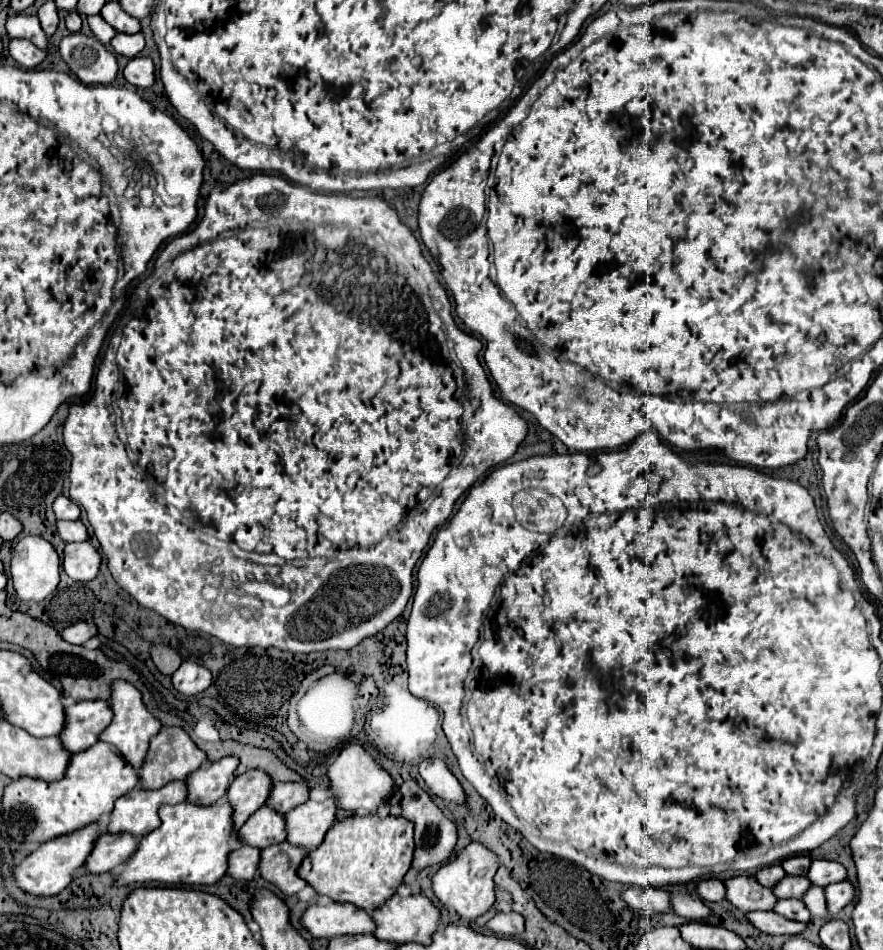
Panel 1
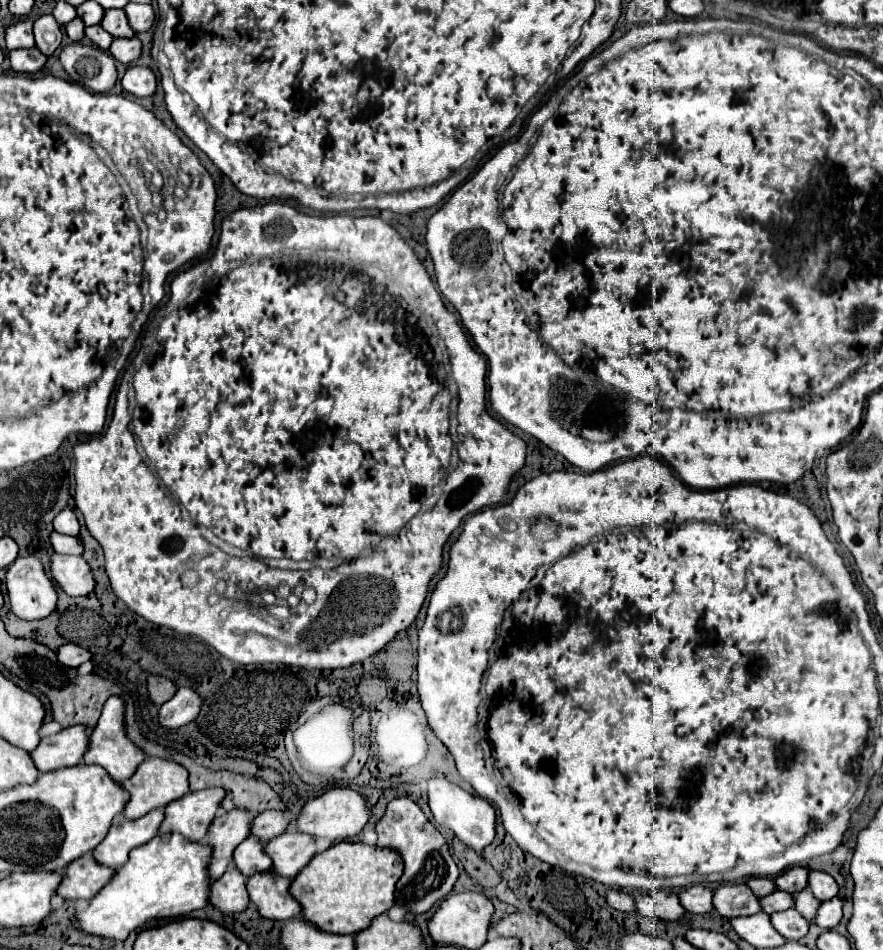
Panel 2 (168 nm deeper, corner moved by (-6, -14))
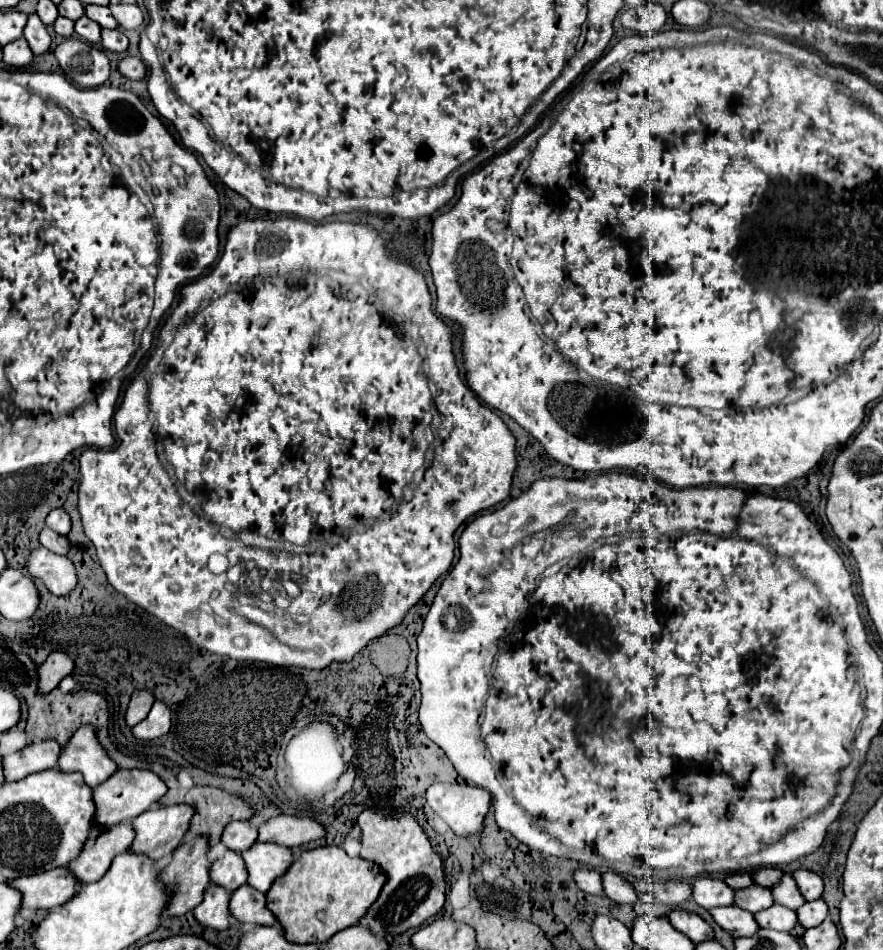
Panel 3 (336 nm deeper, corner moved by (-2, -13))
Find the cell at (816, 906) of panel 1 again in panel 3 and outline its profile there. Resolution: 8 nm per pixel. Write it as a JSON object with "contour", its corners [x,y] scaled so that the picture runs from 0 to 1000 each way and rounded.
{"contour":[[[890,919],[883,925],[883,929],[874,934],[874,942],[877,942],[877,948],[881,948],[883,953],[888,953],[892,957],[901,957],[913,951],[911,942],[906,942],[906,936],[901,934],[901,927],[897,925],[895,919]]]}

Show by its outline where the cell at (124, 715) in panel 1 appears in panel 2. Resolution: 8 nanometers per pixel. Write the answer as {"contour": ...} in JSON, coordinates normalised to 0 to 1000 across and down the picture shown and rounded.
{"contour":[[[125,733],[120,737],[116,754],[100,777],[102,781],[100,781],[100,789],[95,792],[95,804],[111,804],[120,808],[122,817],[127,817],[127,821],[131,823],[145,821],[154,813],[154,808],[161,804],[161,800],[165,798],[161,789],[154,787],[140,773],[140,739],[134,733]]]}

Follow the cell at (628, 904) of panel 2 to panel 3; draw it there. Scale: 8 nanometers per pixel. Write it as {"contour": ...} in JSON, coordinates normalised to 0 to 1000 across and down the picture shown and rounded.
{"contour":[[[655,915],[650,917],[650,925],[655,929],[655,934],[661,940],[668,942],[684,942],[684,934],[682,934],[682,921],[673,915]]]}

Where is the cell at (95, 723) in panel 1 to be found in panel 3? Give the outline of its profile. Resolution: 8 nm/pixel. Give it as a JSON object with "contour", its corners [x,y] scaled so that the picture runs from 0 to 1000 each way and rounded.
{"contour":[[[61,778],[34,782],[25,791],[5,797],[7,822],[23,822],[36,814],[61,809],[66,805],[70,786]]]}

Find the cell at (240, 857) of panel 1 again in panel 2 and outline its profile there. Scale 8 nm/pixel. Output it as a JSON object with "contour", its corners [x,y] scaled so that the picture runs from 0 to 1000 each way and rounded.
{"contour":[[[258,914],[254,922],[238,933],[238,947],[245,958],[254,962],[270,962],[281,956],[281,939],[279,939],[279,922],[267,918],[267,914]]]}

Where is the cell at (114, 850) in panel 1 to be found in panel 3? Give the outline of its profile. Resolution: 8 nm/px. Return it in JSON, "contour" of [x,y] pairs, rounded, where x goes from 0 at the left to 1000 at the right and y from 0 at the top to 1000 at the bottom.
{"contour":[[[63,913],[27,925],[16,925],[11,932],[25,940],[27,957],[59,957],[77,951],[88,940],[91,927],[79,913]]]}

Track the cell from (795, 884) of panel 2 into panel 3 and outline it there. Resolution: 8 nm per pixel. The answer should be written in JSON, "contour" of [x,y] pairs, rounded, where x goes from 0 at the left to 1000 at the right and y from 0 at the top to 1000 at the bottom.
{"contour":[[[863,913],[863,915],[856,915],[854,919],[852,919],[852,923],[856,925],[856,932],[863,932],[863,934],[877,934],[879,929],[883,929],[883,925],[886,925],[886,917],[883,915],[879,915],[879,913]]]}

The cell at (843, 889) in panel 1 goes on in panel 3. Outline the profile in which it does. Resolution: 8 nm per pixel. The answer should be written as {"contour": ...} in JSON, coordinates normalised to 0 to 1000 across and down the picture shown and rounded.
{"contour":[[[924,946],[924,948],[911,951],[906,957],[901,957],[901,961],[904,961],[904,972],[917,978],[929,974],[938,965],[938,953],[933,946]]]}

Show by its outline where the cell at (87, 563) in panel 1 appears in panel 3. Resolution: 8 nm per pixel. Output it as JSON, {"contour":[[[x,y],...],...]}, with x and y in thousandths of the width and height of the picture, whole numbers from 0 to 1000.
{"contour":[[[43,576],[34,582],[29,599],[36,607],[43,607],[61,626],[77,626],[88,616],[84,593],[77,586],[63,584],[50,576]]]}

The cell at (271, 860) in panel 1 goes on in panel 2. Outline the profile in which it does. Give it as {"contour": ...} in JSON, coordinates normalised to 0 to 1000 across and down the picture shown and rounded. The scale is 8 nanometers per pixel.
{"contour":[[[297,918],[281,924],[279,935],[283,949],[297,966],[322,971],[340,962],[340,952],[326,939],[328,928],[331,926],[317,924],[308,918]]]}

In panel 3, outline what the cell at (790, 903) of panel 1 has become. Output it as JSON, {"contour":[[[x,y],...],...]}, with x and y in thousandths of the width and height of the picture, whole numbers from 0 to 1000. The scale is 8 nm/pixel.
{"contour":[[[874,953],[872,957],[865,957],[854,963],[856,972],[863,978],[877,978],[877,980],[897,980],[904,974],[901,959],[888,955],[888,953]]]}

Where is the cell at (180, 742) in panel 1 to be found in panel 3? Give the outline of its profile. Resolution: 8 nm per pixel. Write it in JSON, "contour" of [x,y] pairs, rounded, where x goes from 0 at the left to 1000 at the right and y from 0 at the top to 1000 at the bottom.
{"contour":[[[136,809],[131,812],[122,822],[118,822],[113,828],[106,831],[106,845],[109,845],[109,866],[127,871],[138,864],[149,864],[154,858],[172,852],[172,845],[179,845],[186,835],[190,833],[190,826],[168,809]]]}

